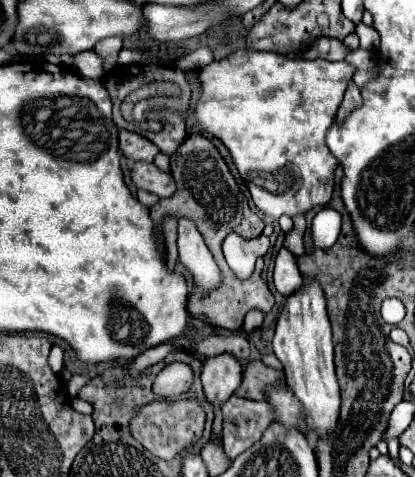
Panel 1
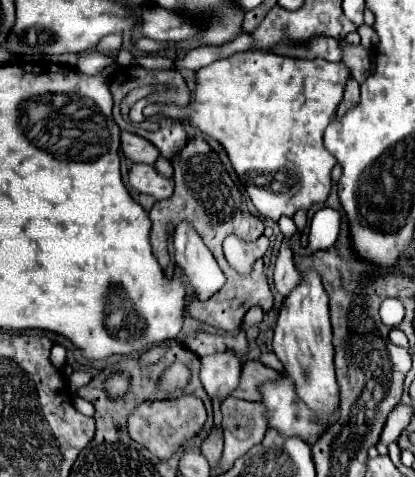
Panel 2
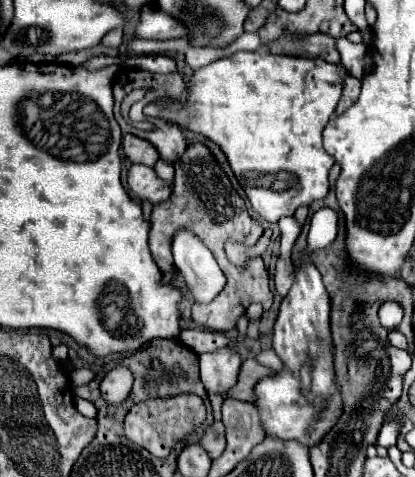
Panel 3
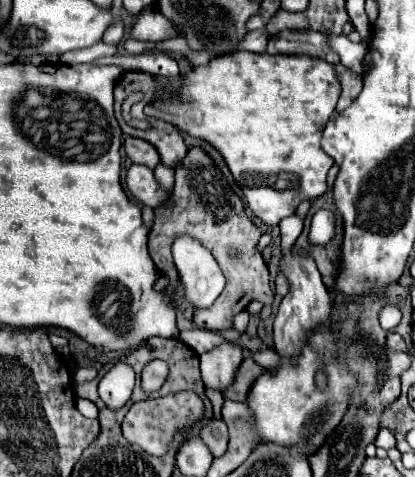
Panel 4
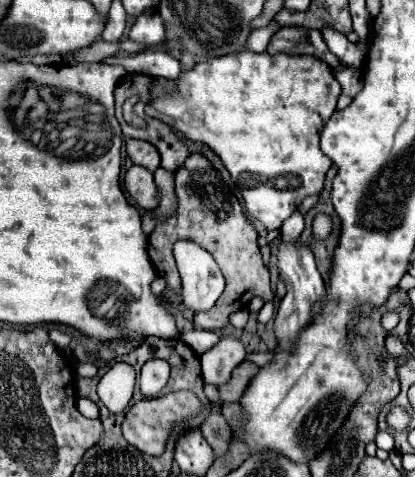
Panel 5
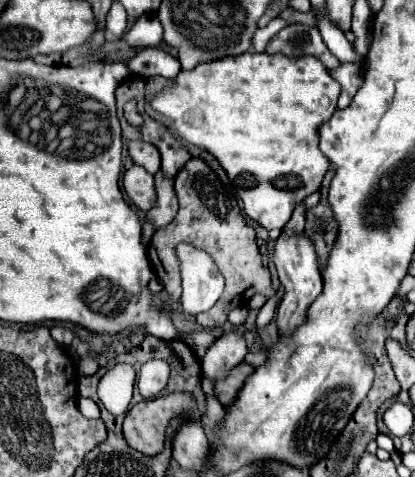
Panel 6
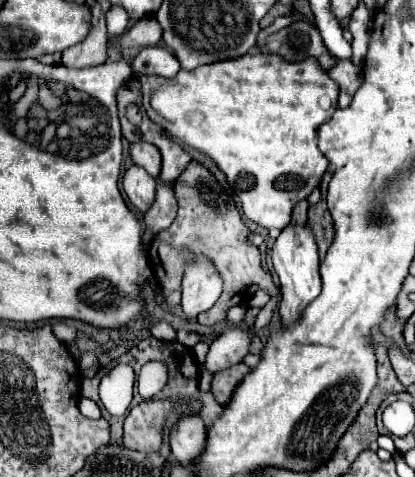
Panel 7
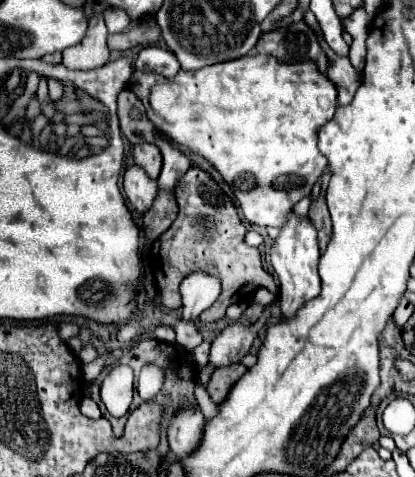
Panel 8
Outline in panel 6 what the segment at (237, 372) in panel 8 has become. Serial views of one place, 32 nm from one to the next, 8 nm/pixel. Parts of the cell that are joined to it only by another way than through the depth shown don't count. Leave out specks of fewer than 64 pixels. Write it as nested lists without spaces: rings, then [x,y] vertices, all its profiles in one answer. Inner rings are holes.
[[[242,362],[242,364],[238,364],[236,368],[232,368],[232,370],[230,370],[230,374],[226,376],[226,380],[216,382],[218,402],[220,402],[220,404],[224,404],[224,406],[226,406],[226,404],[232,404],[232,402],[238,398],[240,388],[244,386],[246,378],[248,378],[252,372],[254,372],[254,366],[250,366],[250,364]]]

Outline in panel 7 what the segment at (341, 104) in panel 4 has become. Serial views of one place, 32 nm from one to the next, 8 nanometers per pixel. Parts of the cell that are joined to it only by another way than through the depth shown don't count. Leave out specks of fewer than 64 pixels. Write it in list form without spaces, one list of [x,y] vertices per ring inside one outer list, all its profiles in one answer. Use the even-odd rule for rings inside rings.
[[[338,60],[338,66],[332,68],[328,74],[332,80],[336,80],[340,84],[338,106],[346,108],[362,84],[362,68],[354,66],[350,60]]]

